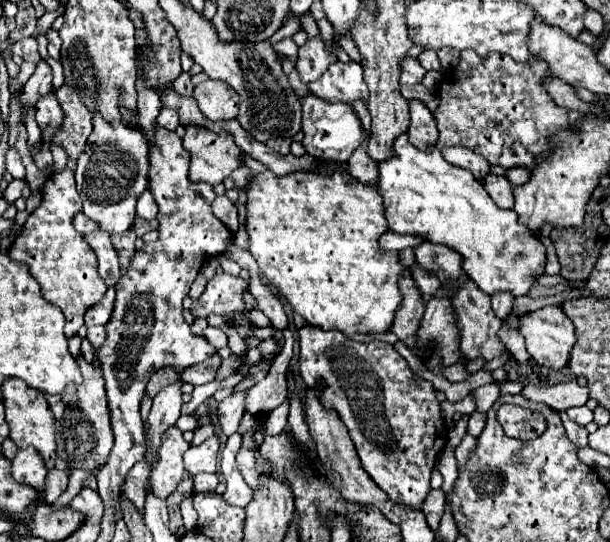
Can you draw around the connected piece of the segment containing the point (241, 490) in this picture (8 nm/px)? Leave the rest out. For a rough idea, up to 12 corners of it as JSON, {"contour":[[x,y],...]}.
{"contour":[[238,432],[228,436],[222,450],[226,478],[224,500],[248,506],[252,490],[242,478],[236,454],[242,448]]}

